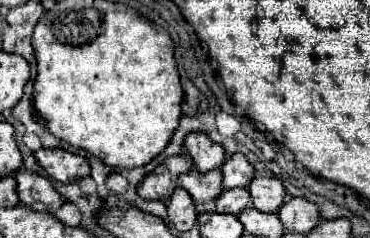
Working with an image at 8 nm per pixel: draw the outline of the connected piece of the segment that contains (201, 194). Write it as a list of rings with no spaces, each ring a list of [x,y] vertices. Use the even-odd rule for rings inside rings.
[[[196,169],[180,175],[178,185],[190,193],[196,203],[206,203],[222,193],[222,173],[218,169],[198,173]]]

